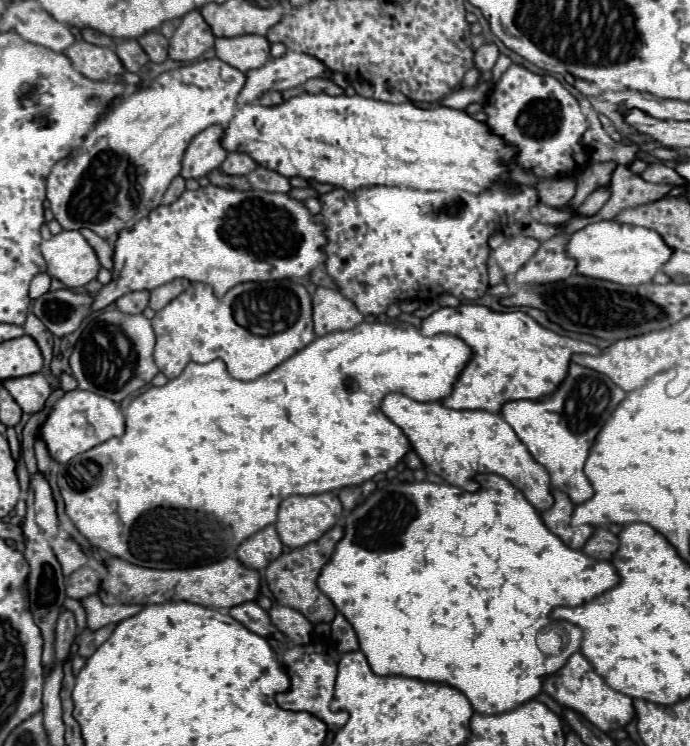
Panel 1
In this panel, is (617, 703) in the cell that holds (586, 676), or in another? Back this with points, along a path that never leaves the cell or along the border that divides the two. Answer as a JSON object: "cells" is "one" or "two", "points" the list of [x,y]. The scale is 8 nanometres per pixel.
{"cells":"one","points":[[593,676],[605,691],[611,697]]}

